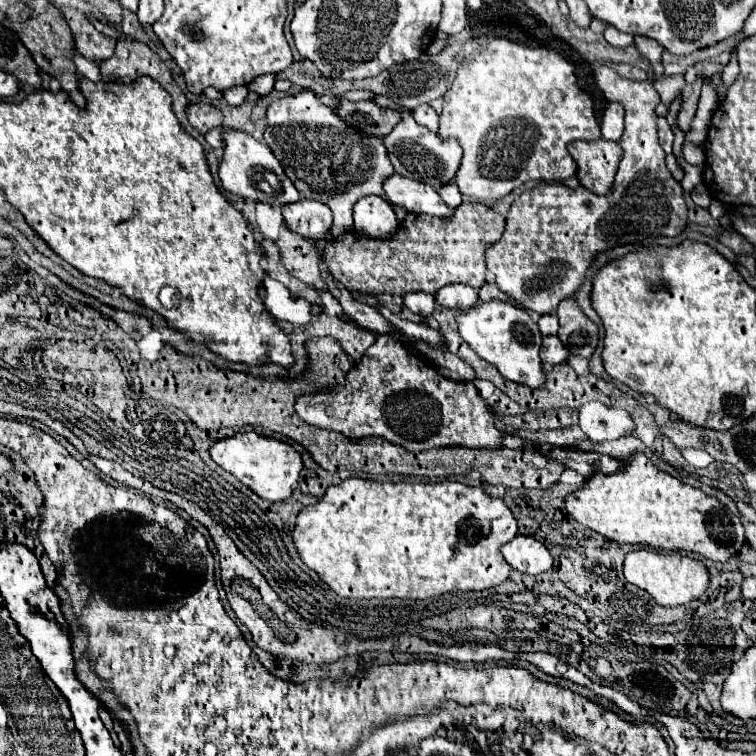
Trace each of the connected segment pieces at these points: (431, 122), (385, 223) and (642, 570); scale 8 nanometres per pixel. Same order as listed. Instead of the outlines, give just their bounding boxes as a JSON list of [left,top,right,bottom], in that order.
[[413,105,439,131],[353,195,399,239],[625,551,709,605]]

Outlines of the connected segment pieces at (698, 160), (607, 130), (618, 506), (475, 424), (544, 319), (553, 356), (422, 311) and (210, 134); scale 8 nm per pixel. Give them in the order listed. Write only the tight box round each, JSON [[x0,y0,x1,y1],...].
[[683,143,705,165],[601,101,624,141],[565,451,745,561],[295,335,505,451],[537,315,557,335],[541,337,569,365],[403,293,435,317],[205,129,223,155]]

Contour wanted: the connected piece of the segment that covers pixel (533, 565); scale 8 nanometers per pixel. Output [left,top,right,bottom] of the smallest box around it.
[501,535,553,575]

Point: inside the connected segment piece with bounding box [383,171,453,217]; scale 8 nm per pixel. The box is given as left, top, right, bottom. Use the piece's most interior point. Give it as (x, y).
(405, 193)

